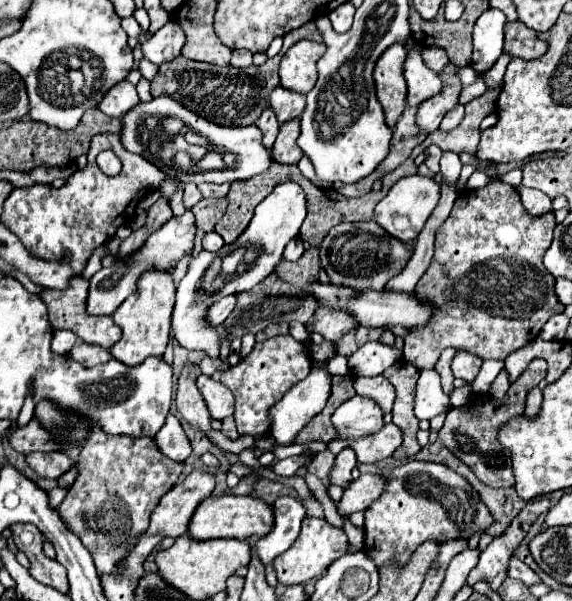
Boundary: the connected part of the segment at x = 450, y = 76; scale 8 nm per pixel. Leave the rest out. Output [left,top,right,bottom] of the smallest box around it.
[416,63,462,133]

